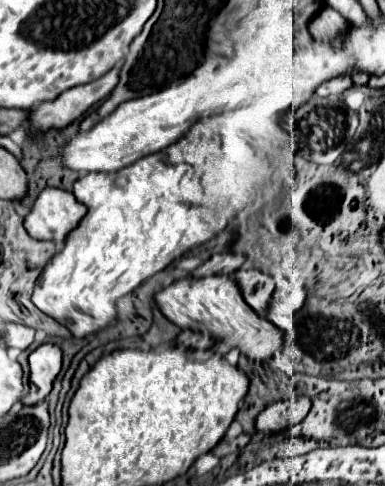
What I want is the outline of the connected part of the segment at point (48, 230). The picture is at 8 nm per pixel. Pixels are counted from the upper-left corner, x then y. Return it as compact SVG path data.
M46 188L34 202L24 220L28 234L36 240L50 240L62 244L66 236L78 228L86 216L86 206L80 204L72 192L60 188Z

